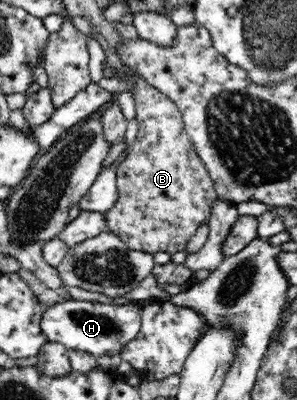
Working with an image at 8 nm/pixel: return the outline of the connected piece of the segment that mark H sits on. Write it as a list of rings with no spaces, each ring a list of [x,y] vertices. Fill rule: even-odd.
[[[63,299],[56,304],[45,307],[42,317],[40,319],[40,330],[50,342],[58,342],[63,344],[67,349],[85,350],[94,356],[94,358],[100,358],[104,354],[116,354],[120,353],[122,346],[130,340],[136,338],[136,334],[141,328],[141,313],[142,305],[138,303],[122,304],[122,306],[116,306],[116,304],[94,304],[94,302],[84,302],[84,300]]]

